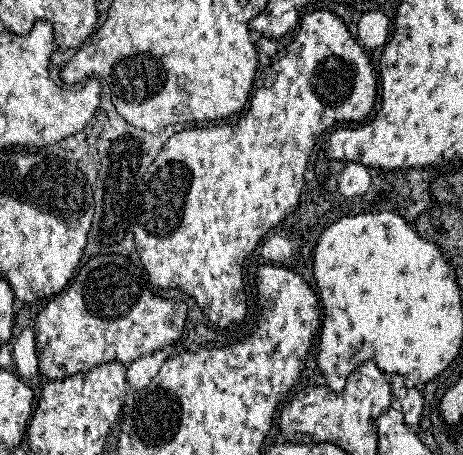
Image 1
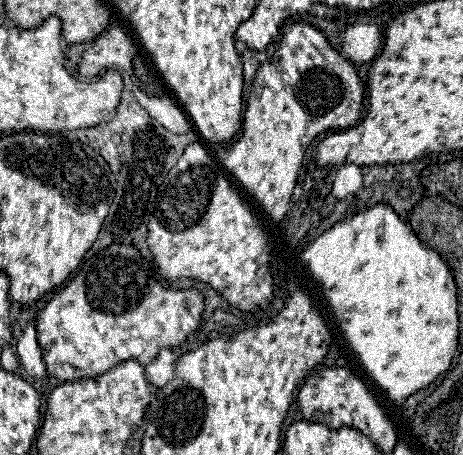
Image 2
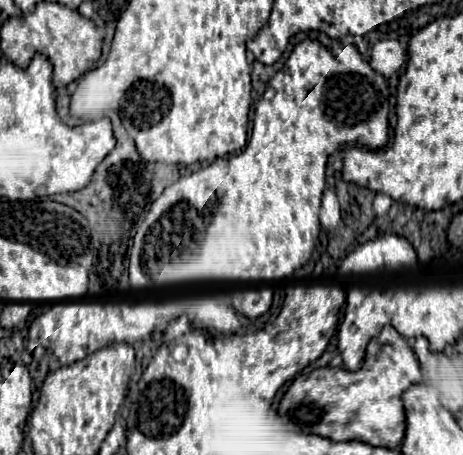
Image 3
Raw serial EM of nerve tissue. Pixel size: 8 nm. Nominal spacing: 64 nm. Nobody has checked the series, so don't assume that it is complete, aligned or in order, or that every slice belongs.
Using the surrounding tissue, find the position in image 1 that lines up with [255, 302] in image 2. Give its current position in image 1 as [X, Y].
[233, 323]

